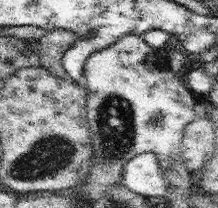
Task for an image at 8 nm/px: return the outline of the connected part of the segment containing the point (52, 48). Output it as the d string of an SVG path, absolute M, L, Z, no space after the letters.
M47 30L40 40L38 40L38 49L40 55L40 66L48 69L53 75L63 79L69 79L61 60L64 53L71 47L75 34L69 30Z

